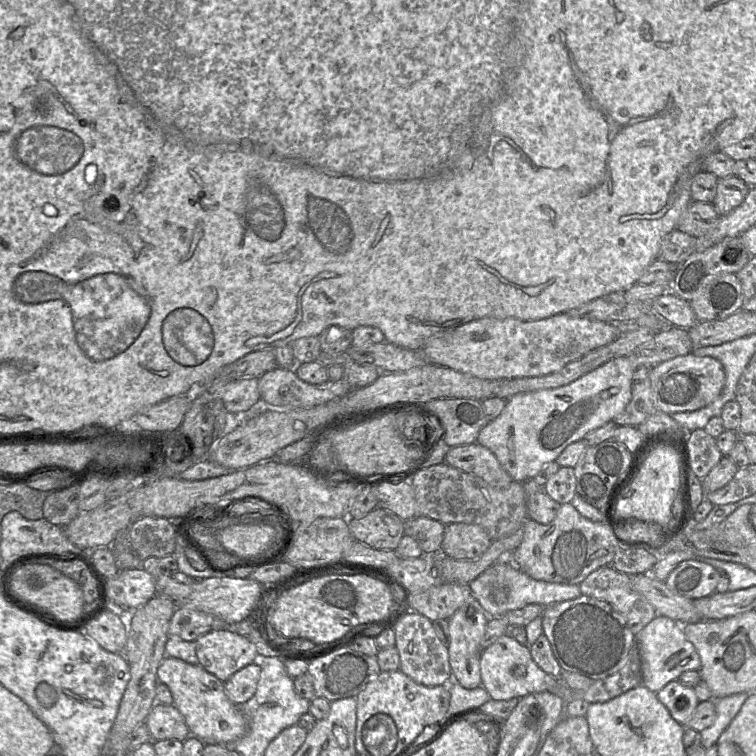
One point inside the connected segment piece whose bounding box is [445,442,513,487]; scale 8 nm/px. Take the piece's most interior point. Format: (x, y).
(475, 459)

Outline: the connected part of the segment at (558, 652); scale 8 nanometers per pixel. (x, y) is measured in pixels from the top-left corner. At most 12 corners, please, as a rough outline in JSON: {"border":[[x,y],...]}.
{"border":[[591,596],[546,606],[561,671],[595,681],[622,668],[635,635]]}

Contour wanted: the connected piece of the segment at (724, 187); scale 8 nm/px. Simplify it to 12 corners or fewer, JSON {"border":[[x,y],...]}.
{"border":[[735,175],[719,178],[712,201],[719,216],[738,207],[750,187]]}

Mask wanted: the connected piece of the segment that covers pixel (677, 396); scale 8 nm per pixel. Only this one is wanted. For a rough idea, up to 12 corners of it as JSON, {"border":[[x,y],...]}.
{"border":[[689,353],[654,366],[657,410],[696,411],[721,394],[719,360]]}

